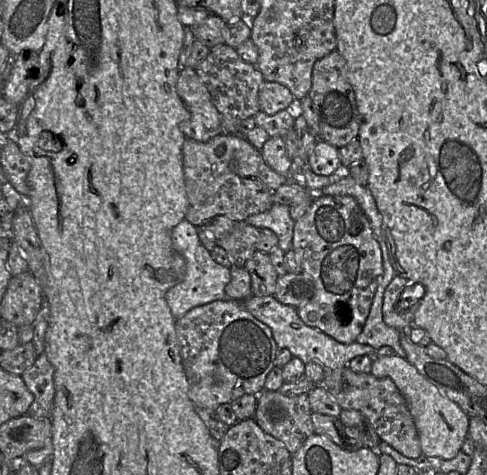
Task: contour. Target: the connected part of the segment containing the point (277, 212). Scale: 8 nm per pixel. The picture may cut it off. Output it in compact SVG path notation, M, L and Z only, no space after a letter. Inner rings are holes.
M273 204L269 210L251 215L245 221L258 229L272 230L278 237L278 247L285 253L293 249L295 221L290 216L290 206Z

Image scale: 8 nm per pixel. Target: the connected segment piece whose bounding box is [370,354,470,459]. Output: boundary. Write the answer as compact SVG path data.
M396 354L386 357L375 355L370 373L377 378L391 378L401 392L414 419L421 450L426 457L451 459L457 456L468 437L470 419L457 403L428 381L406 358Z

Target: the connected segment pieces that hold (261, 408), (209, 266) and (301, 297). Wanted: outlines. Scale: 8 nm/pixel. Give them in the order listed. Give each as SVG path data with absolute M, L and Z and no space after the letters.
M264 390L258 395L257 409L253 418L264 432L282 441L293 455L315 433L312 414L308 393L287 396L279 390Z
M183 219L171 232L174 248L186 261L186 274L184 279L169 289L165 294L168 307L172 315L179 319L192 308L208 304L216 300L228 300L225 287L231 280L230 268L215 262L210 252L201 244L198 238L198 228Z
M287 273L279 276L273 296L281 303L299 308L310 301L314 283L305 273Z

